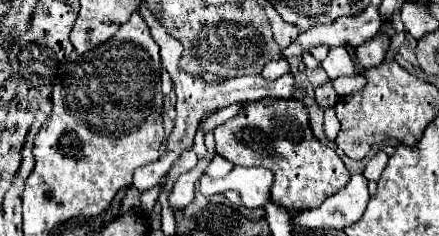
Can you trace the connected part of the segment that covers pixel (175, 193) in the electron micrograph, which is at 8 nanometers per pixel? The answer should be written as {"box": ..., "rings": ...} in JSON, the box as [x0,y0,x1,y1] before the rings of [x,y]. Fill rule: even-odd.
{"box":[168,153,214,215],"rings":[[[208,153],[206,161],[200,161],[192,171],[182,173],[176,179],[176,183],[174,183],[174,187],[172,187],[170,195],[168,195],[168,203],[170,203],[170,209],[172,209],[174,215],[180,213],[180,211],[184,211],[186,205],[192,203],[192,199],[194,199],[194,185],[204,175],[204,171],[206,171],[208,163],[212,161],[212,157],[214,157],[214,153]]]}

